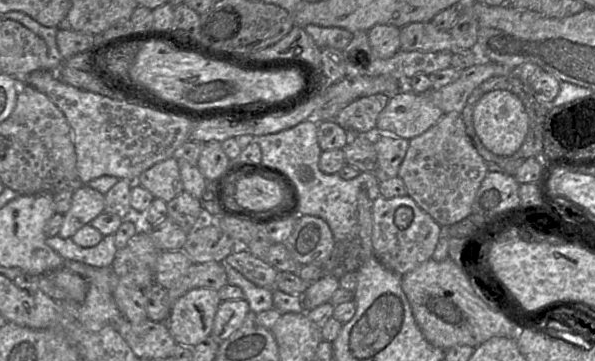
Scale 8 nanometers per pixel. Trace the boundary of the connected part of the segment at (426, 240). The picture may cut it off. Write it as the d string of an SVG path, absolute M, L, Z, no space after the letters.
M379 196L372 207L374 254L382 265L404 275L431 259L441 235L441 226L409 196L386 199Z

